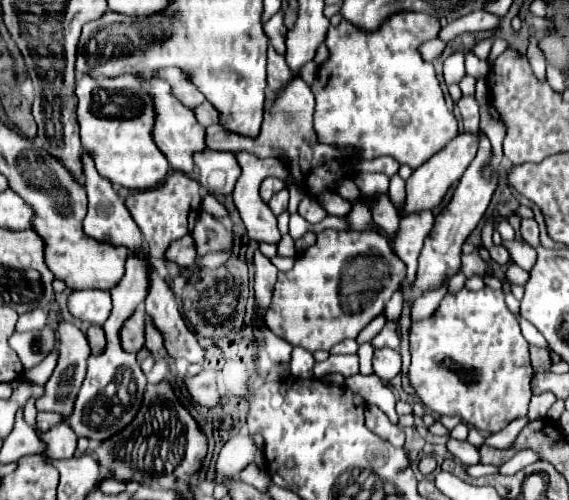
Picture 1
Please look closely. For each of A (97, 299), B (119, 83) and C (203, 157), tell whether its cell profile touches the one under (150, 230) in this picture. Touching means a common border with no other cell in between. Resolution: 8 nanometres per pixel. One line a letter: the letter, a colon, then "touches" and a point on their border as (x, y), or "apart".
A: apart
B: touches (155, 186)
C: touches (198, 182)

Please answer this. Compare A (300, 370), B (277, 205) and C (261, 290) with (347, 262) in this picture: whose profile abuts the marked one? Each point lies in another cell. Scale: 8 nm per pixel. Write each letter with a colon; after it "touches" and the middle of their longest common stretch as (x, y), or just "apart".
A: touches (304, 348)
B: apart
C: touches (272, 292)

